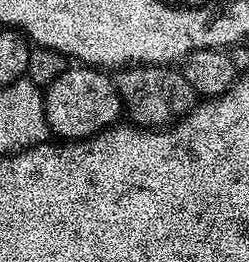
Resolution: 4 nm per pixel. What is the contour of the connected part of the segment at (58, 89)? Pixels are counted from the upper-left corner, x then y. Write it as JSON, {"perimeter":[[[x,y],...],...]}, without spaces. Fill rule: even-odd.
{"perimeter":[[[68,68],[61,72],[59,78],[53,80],[46,86],[43,95],[43,103],[45,104],[45,116],[47,124],[52,135],[60,134],[58,137],[63,140],[82,140],[91,138],[98,134],[101,130],[109,130],[116,125],[117,120],[122,119],[125,114],[123,98],[119,95],[119,89],[115,86],[114,77],[108,76],[106,73],[100,72],[95,68]]]}

